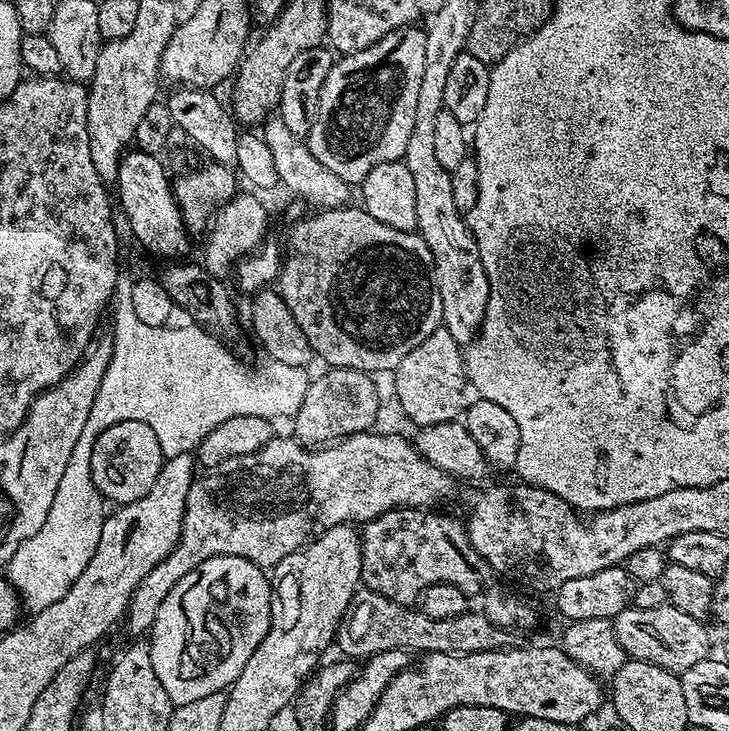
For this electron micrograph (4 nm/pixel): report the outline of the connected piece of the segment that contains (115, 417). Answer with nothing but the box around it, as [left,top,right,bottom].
[6,282,308,614]

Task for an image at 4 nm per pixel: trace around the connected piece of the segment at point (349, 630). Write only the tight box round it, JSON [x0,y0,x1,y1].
[334,586,509,660]

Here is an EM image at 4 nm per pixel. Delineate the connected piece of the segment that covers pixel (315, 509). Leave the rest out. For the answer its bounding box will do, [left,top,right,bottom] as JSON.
[126,430,456,634]

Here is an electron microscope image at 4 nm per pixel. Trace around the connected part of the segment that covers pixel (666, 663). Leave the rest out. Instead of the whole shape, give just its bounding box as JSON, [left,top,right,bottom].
[612,602,712,674]

